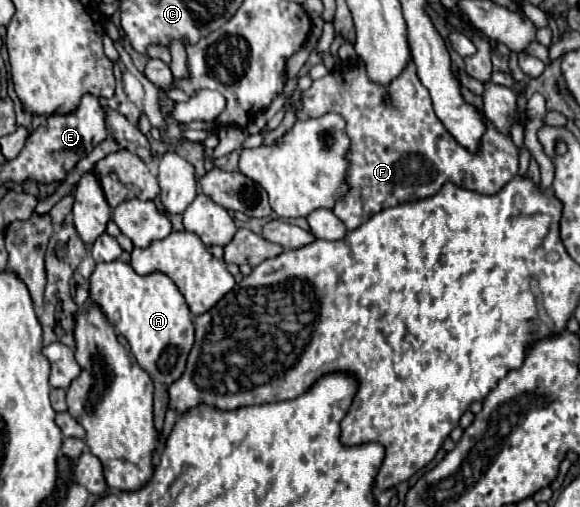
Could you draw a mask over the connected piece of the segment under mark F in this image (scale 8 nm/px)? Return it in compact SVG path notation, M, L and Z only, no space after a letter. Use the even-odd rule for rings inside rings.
M359 61L353 67L337 69L329 73L323 79L313 81L313 85L303 93L303 109L299 113L299 119L309 119L309 117L319 117L325 115L327 111L335 111L343 115L347 121L347 135L351 137L351 151L349 151L349 161L351 161L351 171L349 171L349 193L345 199L335 203L333 213L345 223L347 231L353 231L361 227L369 217L375 213L395 207L399 203L409 203L409 201L419 201L433 197L445 183L453 183L461 189L475 191L481 195L495 195L499 193L509 181L517 177L519 171L519 151L513 145L509 135L501 135L487 119L487 133L483 135L481 151L479 153L469 153L463 149L441 125L441 121L435 117L433 107L431 107L431 97L429 91L421 85L413 61L407 65L407 69L401 73L399 79L395 79L389 87L379 87L367 79L365 67ZM385 91L389 91L391 103L385 103Z

